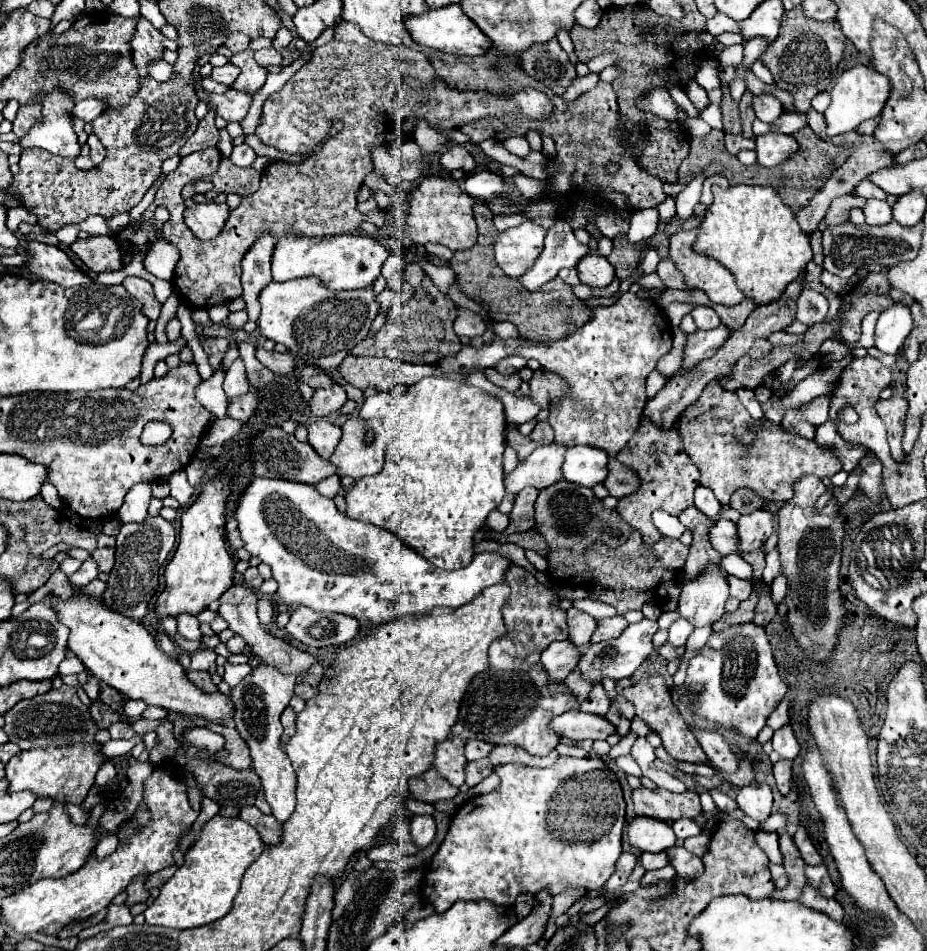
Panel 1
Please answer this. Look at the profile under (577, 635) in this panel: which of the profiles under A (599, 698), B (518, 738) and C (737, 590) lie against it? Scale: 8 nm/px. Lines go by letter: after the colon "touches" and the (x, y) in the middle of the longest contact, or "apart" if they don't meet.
A: apart
B: touches (566, 624)
C: apart

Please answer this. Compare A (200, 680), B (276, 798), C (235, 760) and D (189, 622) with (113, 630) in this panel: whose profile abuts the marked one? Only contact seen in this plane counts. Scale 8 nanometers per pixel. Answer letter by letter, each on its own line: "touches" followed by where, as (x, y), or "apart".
A: touches (197, 686)
B: touches (233, 706)
C: touches (217, 723)
D: apart

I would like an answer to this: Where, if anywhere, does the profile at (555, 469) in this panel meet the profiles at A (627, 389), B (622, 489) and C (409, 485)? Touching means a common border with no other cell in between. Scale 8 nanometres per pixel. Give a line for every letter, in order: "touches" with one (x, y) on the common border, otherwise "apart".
A: touches (560, 444)
B: apart
C: touches (504, 484)

